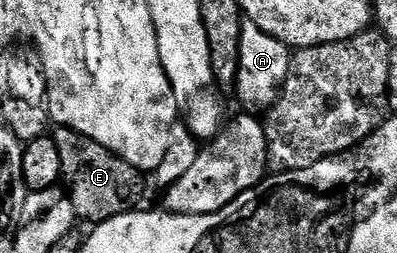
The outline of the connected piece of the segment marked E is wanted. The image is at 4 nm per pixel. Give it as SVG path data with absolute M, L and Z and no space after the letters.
M55 128L52 133L56 143L56 151L60 151L60 171L62 172L61 184L70 195L70 202L74 208L74 216L79 222L90 221L91 226L104 223L108 219L116 219L116 215L137 210L146 193L144 174L141 169L132 167L124 159L120 159L115 153L110 153L100 143L80 135L74 129Z

